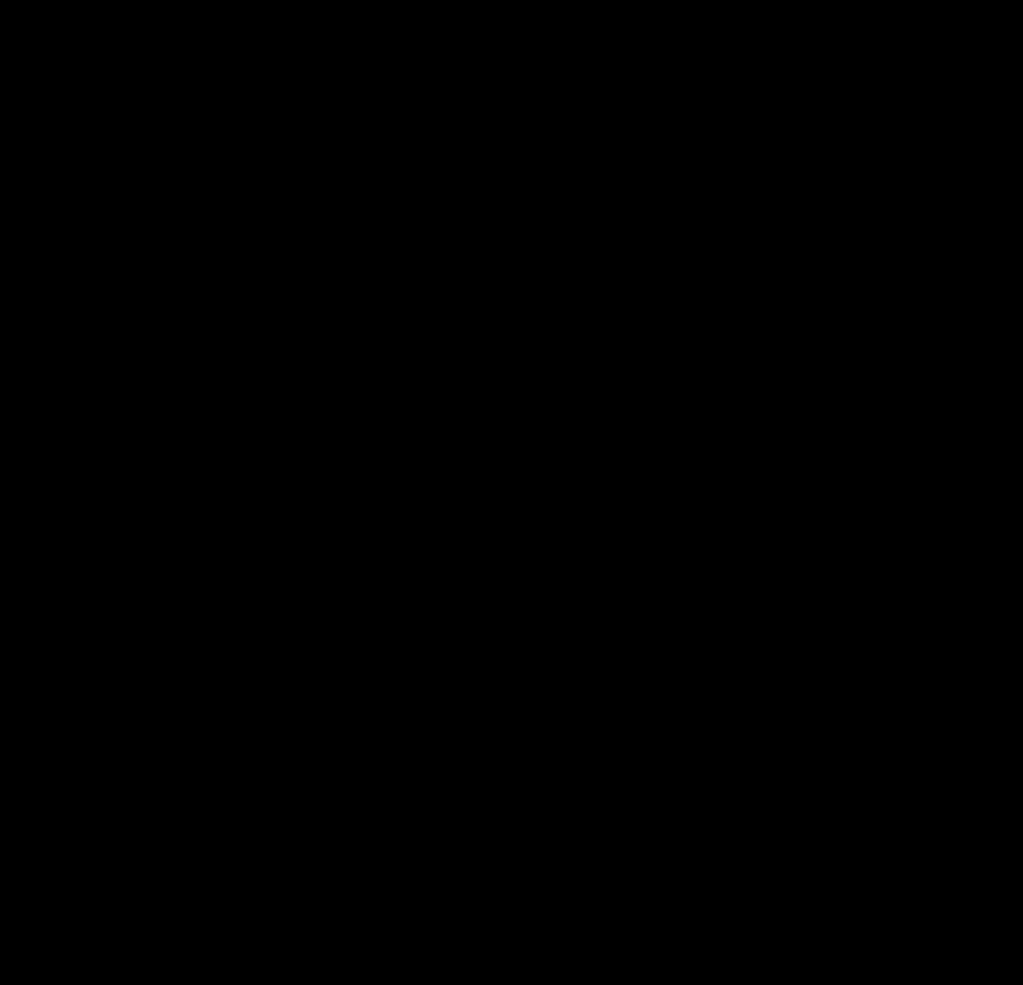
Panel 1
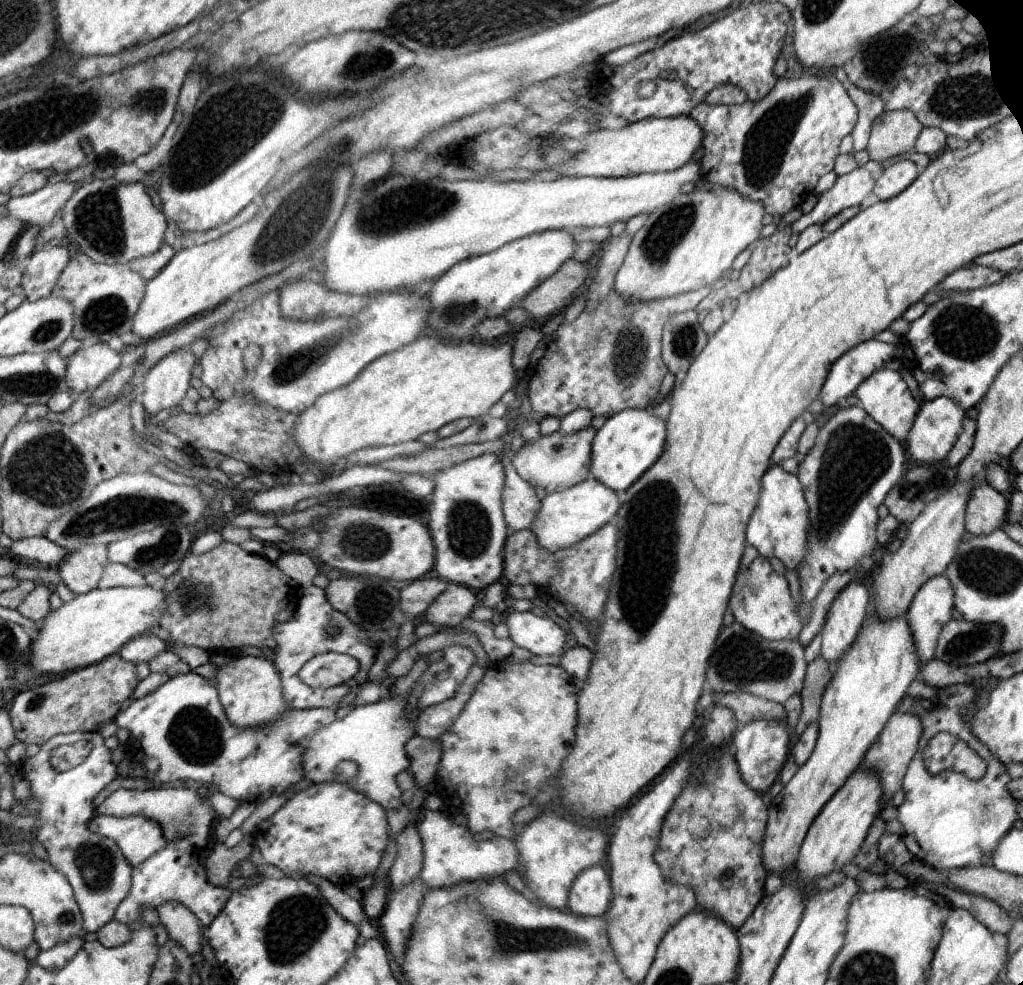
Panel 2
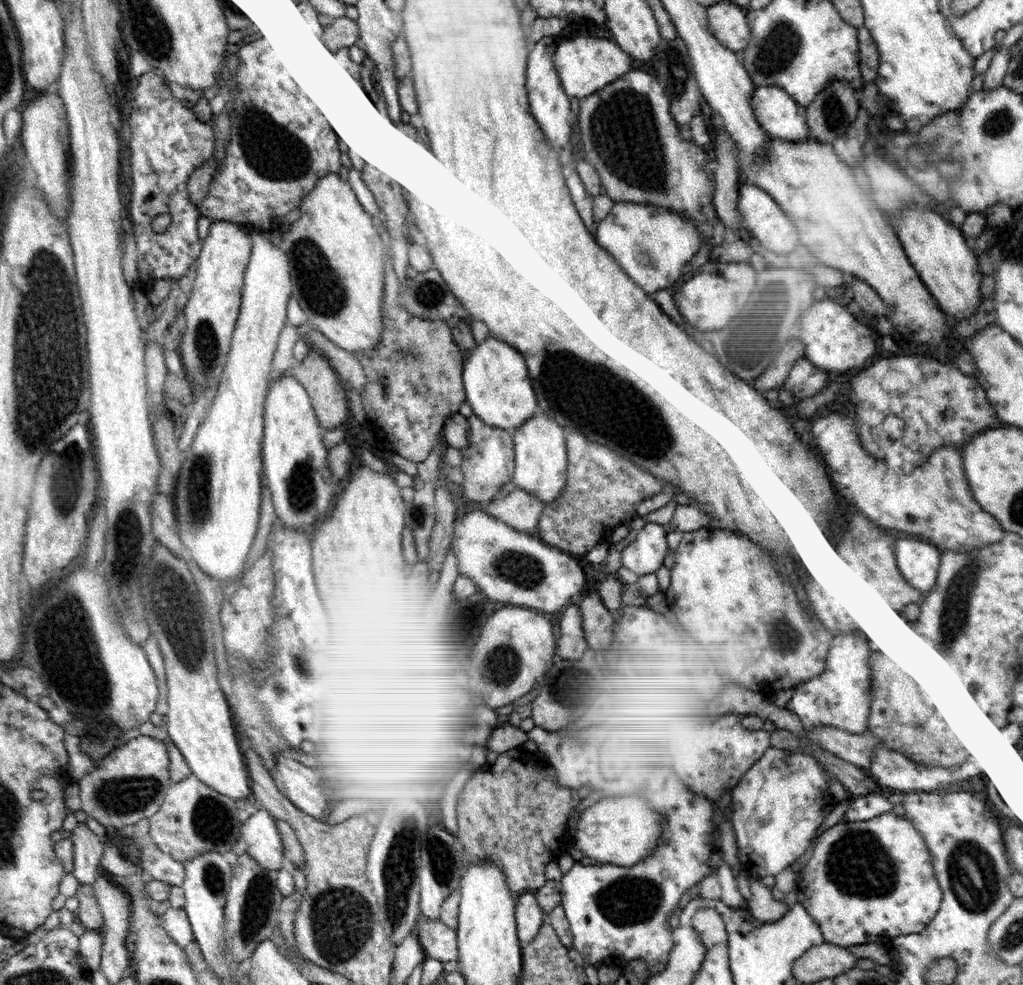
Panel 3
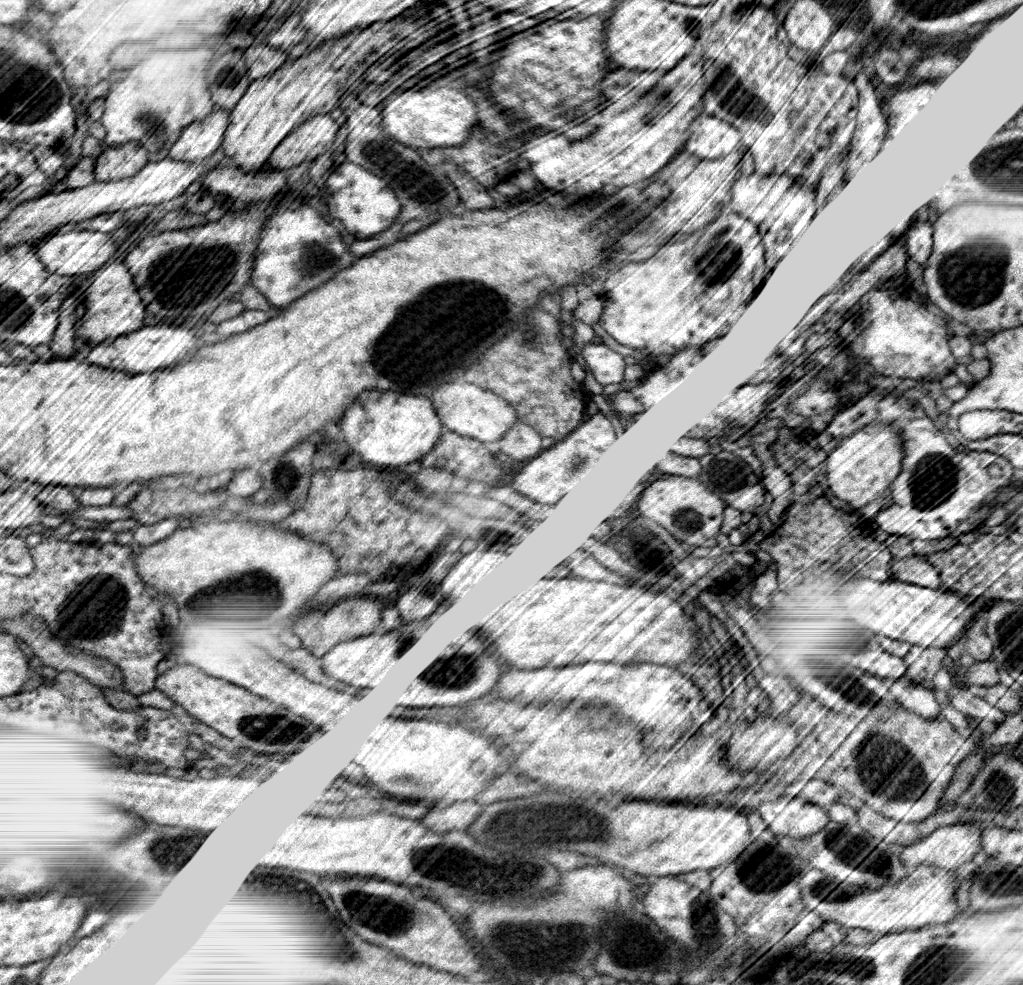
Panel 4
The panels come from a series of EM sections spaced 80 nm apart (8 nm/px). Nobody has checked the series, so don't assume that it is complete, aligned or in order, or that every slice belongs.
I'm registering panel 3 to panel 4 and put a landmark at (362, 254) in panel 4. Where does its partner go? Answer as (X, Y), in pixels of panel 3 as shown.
(660, 307)

